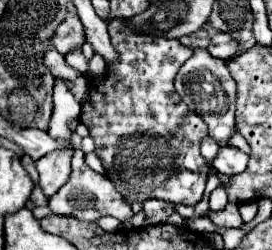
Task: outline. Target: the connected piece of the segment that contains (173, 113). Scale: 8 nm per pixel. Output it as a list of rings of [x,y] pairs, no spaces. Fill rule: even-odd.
[[[120,19],[108,21],[108,33],[112,45],[120,53],[120,61],[108,65],[106,77],[90,85],[88,103],[82,107],[80,121],[90,129],[90,137],[96,143],[96,155],[102,161],[108,179],[126,197],[128,203],[144,203],[146,199],[162,199],[168,203],[196,205],[206,187],[208,161],[200,155],[200,141],[208,135],[208,125],[202,117],[192,113],[174,89],[174,77],[178,69],[192,57],[192,49],[184,47],[176,39],[164,39],[154,35],[138,35]]]

